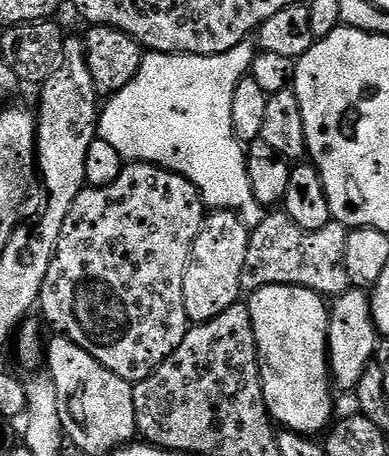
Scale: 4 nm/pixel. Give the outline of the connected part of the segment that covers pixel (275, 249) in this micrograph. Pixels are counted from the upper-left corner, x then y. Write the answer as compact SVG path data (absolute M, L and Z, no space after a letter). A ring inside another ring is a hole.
M284 210L270 211L259 222L257 228L249 233L249 245L247 246L247 258L243 262L243 278L241 287L246 293L252 294L260 290L263 286L295 286L296 288L306 288L312 292L317 292L326 298L336 298L348 292L351 285L347 278L347 265L343 262L343 256L347 252L347 238L350 229L344 224L331 222L323 226L323 230L303 230Z

